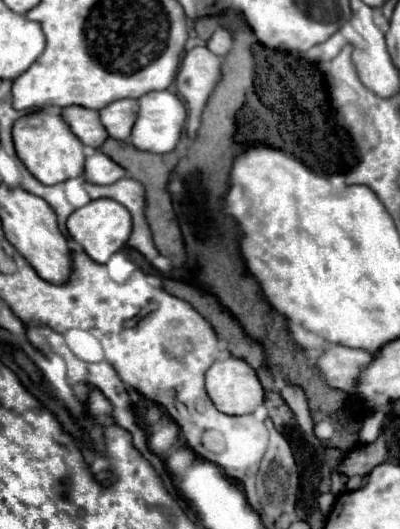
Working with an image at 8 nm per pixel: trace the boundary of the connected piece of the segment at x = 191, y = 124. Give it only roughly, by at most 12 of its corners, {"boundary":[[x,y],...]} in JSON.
{"boundary":[[205,45],[187,51],[175,83],[187,107],[187,133],[219,81],[221,57]]}

